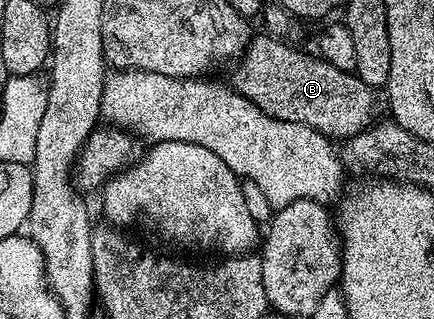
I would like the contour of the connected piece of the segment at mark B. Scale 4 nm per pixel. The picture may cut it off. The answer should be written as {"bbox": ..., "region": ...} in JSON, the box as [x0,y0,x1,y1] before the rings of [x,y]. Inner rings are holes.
{"bbox":[231,34,382,138],"region":[[[256,34],[248,41],[236,66],[231,87],[250,98],[258,110],[282,122],[305,124],[329,138],[357,136],[377,123],[380,104],[382,108],[377,89],[366,86],[353,73],[330,66],[319,55],[307,56],[272,36]]]}

